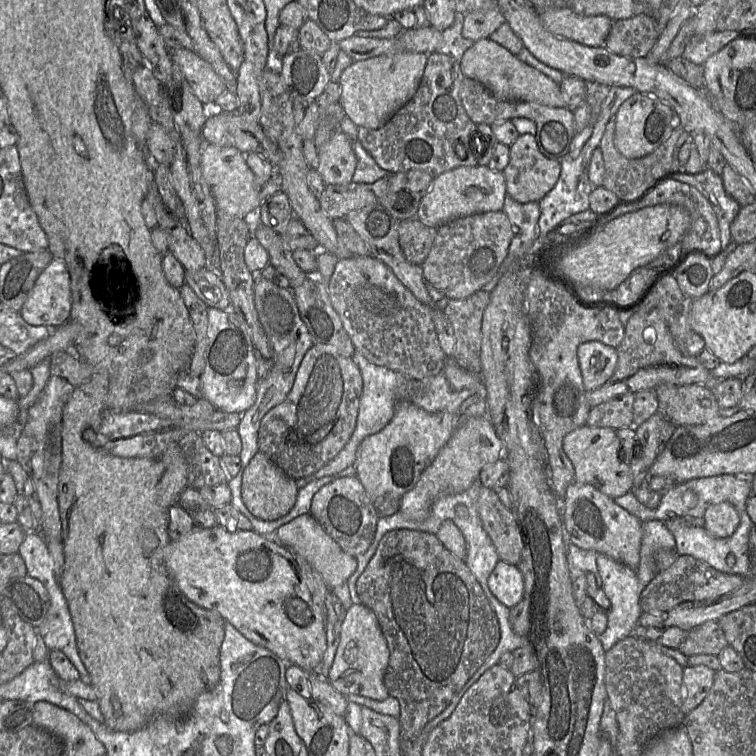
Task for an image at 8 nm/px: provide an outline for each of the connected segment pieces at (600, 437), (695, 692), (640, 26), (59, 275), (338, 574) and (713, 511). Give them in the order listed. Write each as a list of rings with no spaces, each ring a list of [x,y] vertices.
[[[586,424],[566,435],[563,449],[574,466],[576,483],[593,485],[612,499],[634,489],[632,469],[619,458],[620,440],[616,430]]]
[[[690,666],[683,668],[684,696],[682,709],[687,715],[696,709],[709,694],[715,672],[707,666]]]
[[[640,14],[613,22],[605,44],[614,54],[626,57],[646,57],[659,37],[657,20]]]
[[[53,257],[49,265],[40,273],[23,304],[20,315],[32,326],[46,326],[51,330],[70,320],[71,314],[70,274],[65,262]]]
[[[310,512],[299,515],[292,521],[280,526],[274,536],[279,543],[287,548],[293,548],[302,555],[321,575],[330,590],[347,583],[347,580],[357,568],[356,557],[345,553]]]
[[[728,502],[710,505],[704,515],[704,528],[717,538],[731,536],[740,522],[740,516],[734,506]]]

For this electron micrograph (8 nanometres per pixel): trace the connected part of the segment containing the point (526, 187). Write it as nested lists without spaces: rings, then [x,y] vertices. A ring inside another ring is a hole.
[[[532,134],[520,135],[509,148],[509,162],[502,170],[507,194],[519,203],[538,202],[556,184],[561,172],[560,161],[544,156]]]

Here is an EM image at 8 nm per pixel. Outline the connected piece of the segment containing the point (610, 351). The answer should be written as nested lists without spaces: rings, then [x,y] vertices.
[[[599,341],[581,343],[578,346],[577,356],[587,392],[605,384],[613,376],[618,363],[617,348]]]

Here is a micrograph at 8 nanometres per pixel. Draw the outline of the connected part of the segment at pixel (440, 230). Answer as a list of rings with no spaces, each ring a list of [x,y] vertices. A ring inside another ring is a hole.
[[[502,210],[459,217],[436,228],[436,237],[421,267],[425,281],[449,299],[463,299],[483,289],[505,259],[513,238],[512,223]]]

